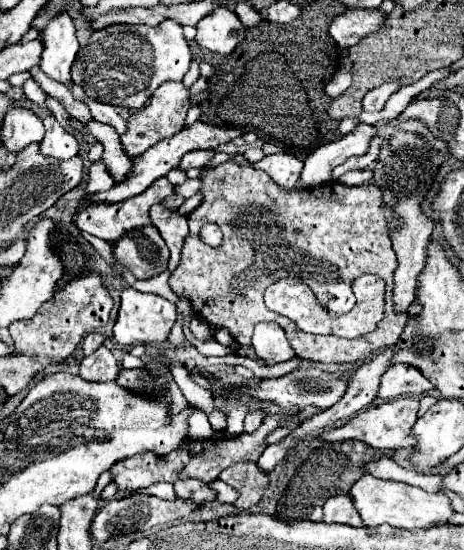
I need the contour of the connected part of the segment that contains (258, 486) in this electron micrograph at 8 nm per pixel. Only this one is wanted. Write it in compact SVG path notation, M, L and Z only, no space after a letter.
M250 461L234 463L230 469L222 471L220 479L240 491L240 497L236 501L238 509L250 509L258 505L264 491L268 489L268 475Z

